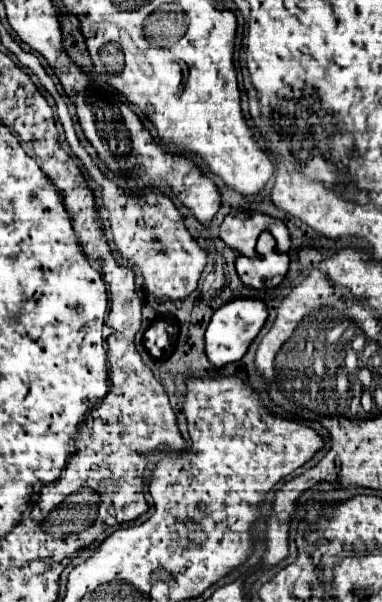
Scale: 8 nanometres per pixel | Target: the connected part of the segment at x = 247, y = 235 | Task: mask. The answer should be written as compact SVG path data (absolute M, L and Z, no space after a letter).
M235 211L229 213L221 227L219 227L219 239L231 247L233 251L237 251L239 255L245 257L255 257L255 243L261 231L271 231L271 235L277 241L277 251L279 253L287 253L291 247L291 239L287 233L287 227L283 221L261 215L261 213L245 213L245 211Z

